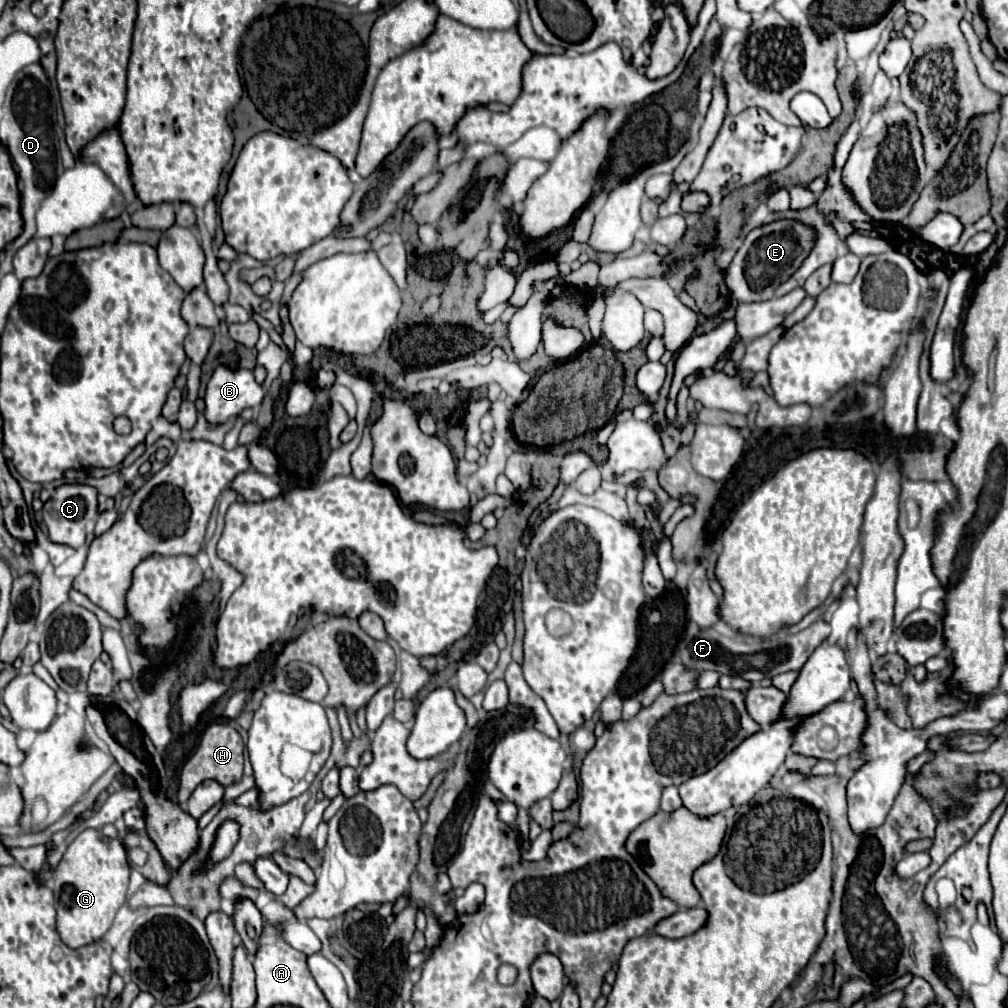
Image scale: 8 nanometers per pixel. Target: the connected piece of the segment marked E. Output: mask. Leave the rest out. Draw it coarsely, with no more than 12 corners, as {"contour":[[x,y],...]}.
{"contour":[[753,230],[727,268],[737,302],[775,294],[807,258],[813,230]]}

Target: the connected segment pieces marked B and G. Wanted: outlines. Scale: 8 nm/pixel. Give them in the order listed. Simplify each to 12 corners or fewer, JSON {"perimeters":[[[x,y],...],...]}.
{"perimeters":[[[219,366],[205,418],[223,424],[257,408],[263,388],[249,370]],[[83,830],[53,874],[69,948],[105,936],[129,888],[127,850]]]}

